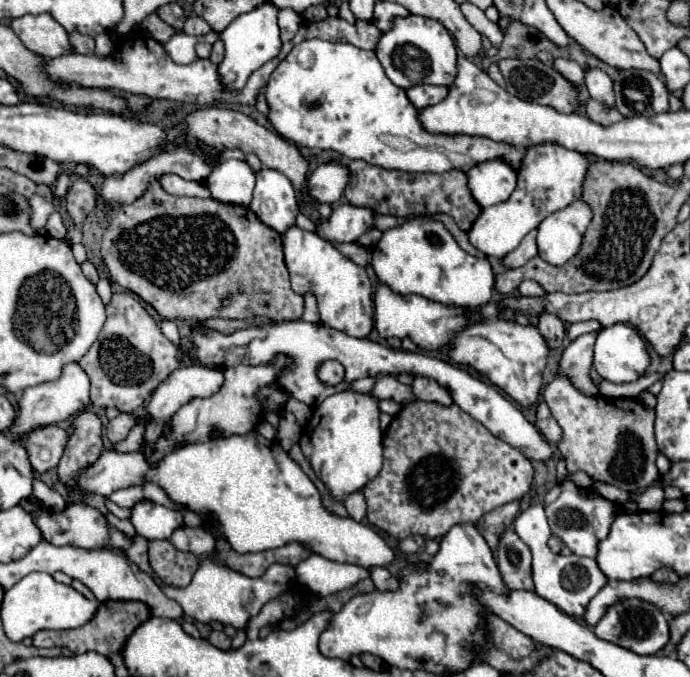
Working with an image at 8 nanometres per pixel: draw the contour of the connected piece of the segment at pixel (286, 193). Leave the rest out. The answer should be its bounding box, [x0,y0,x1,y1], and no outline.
[250,169,300,235]

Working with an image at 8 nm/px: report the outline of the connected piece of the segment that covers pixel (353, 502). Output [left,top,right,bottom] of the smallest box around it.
[344,491,366,521]

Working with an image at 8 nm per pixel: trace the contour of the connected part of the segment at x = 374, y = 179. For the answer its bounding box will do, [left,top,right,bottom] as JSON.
[348,161,482,231]

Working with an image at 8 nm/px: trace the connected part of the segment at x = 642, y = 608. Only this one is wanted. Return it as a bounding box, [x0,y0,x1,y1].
[592,599,668,655]

